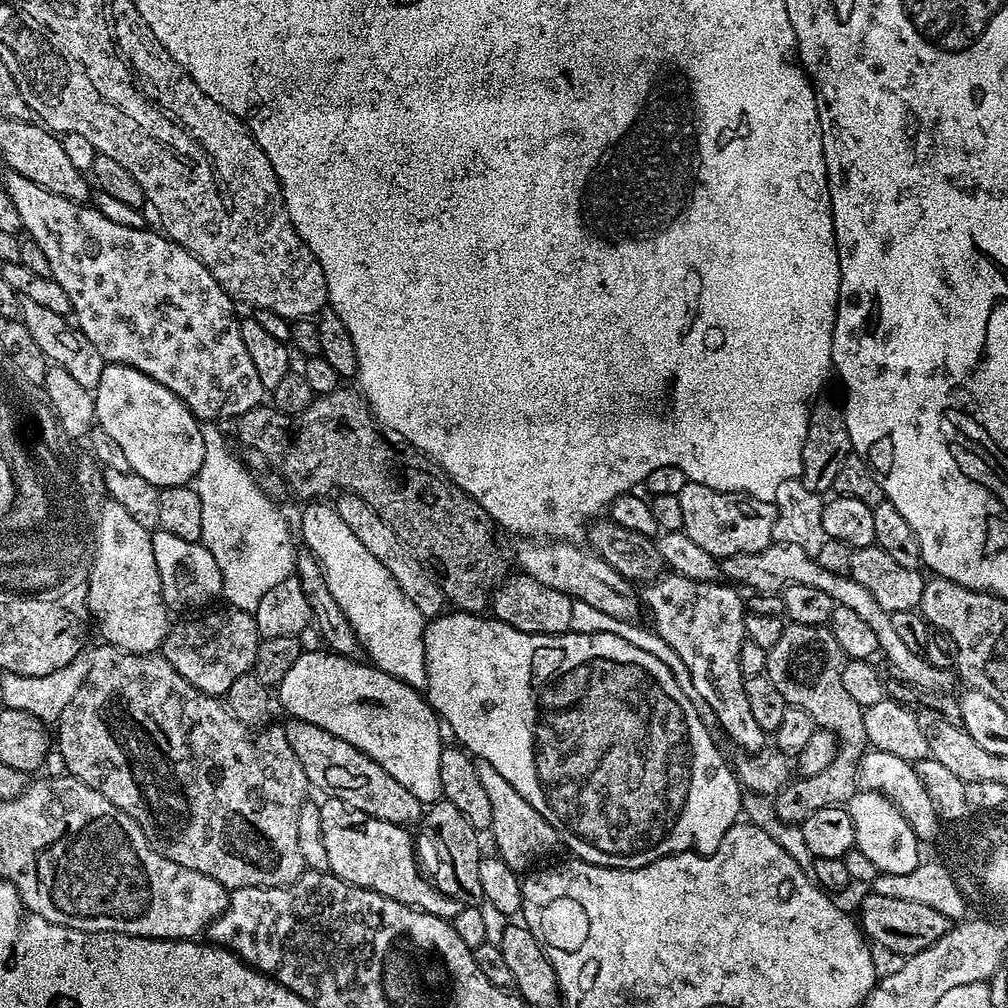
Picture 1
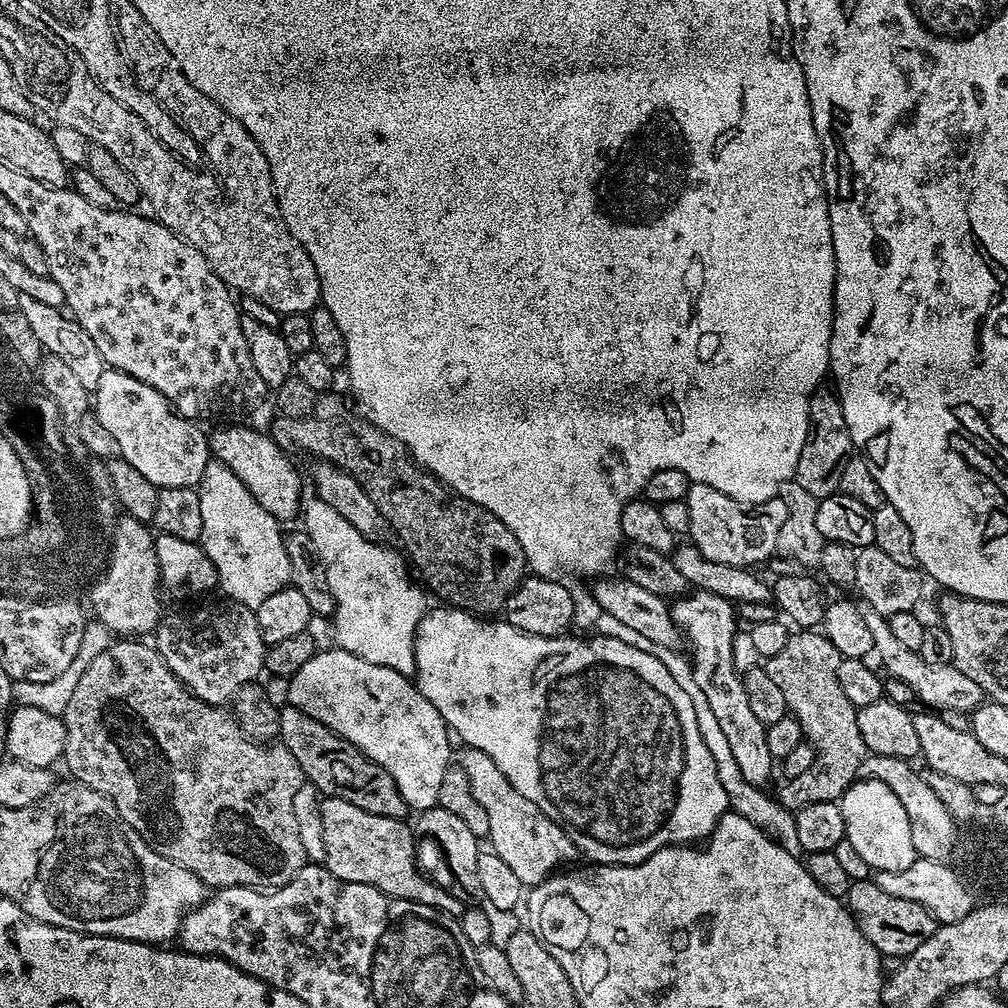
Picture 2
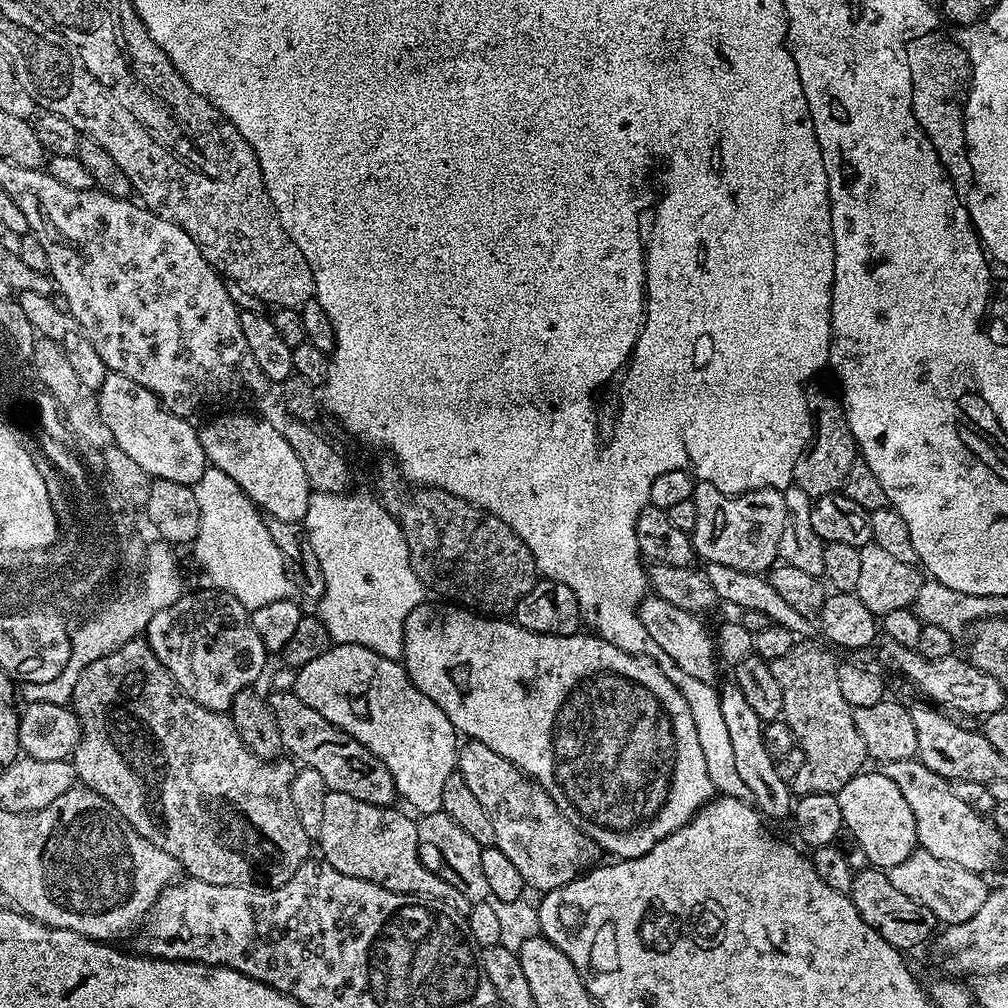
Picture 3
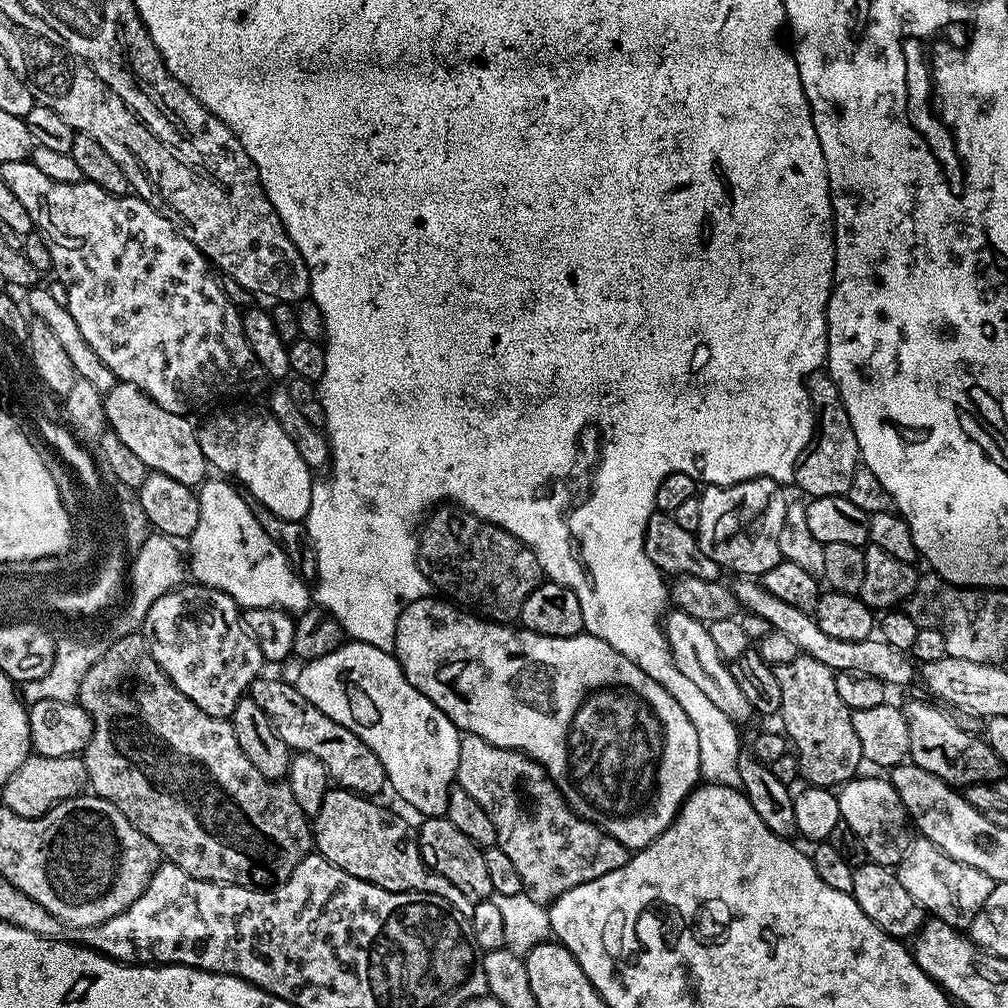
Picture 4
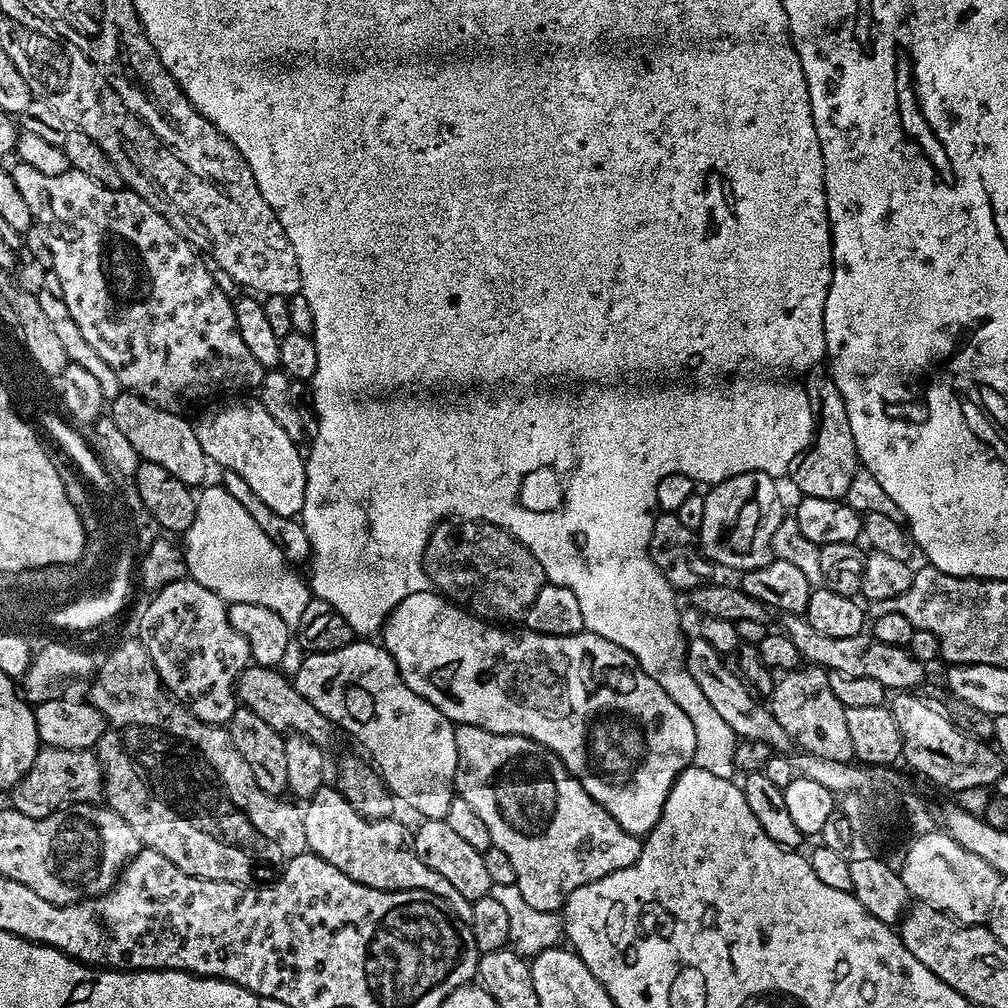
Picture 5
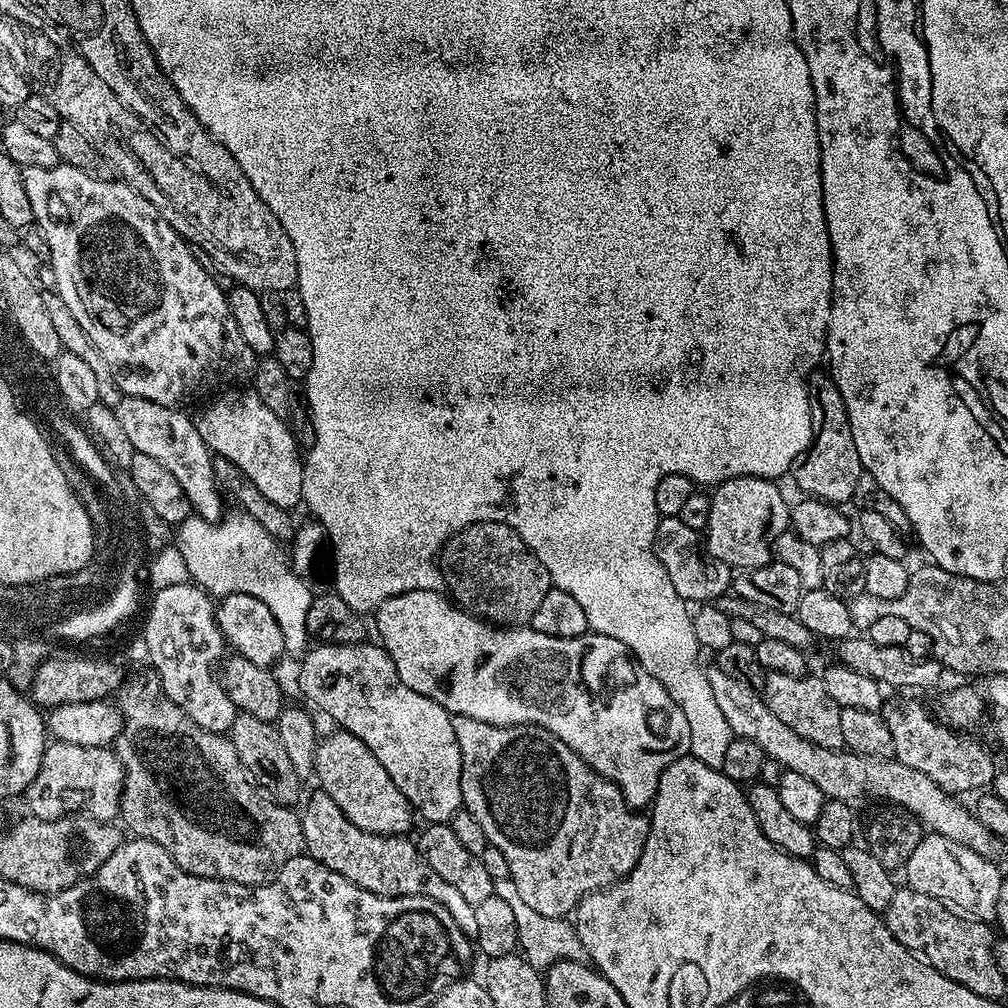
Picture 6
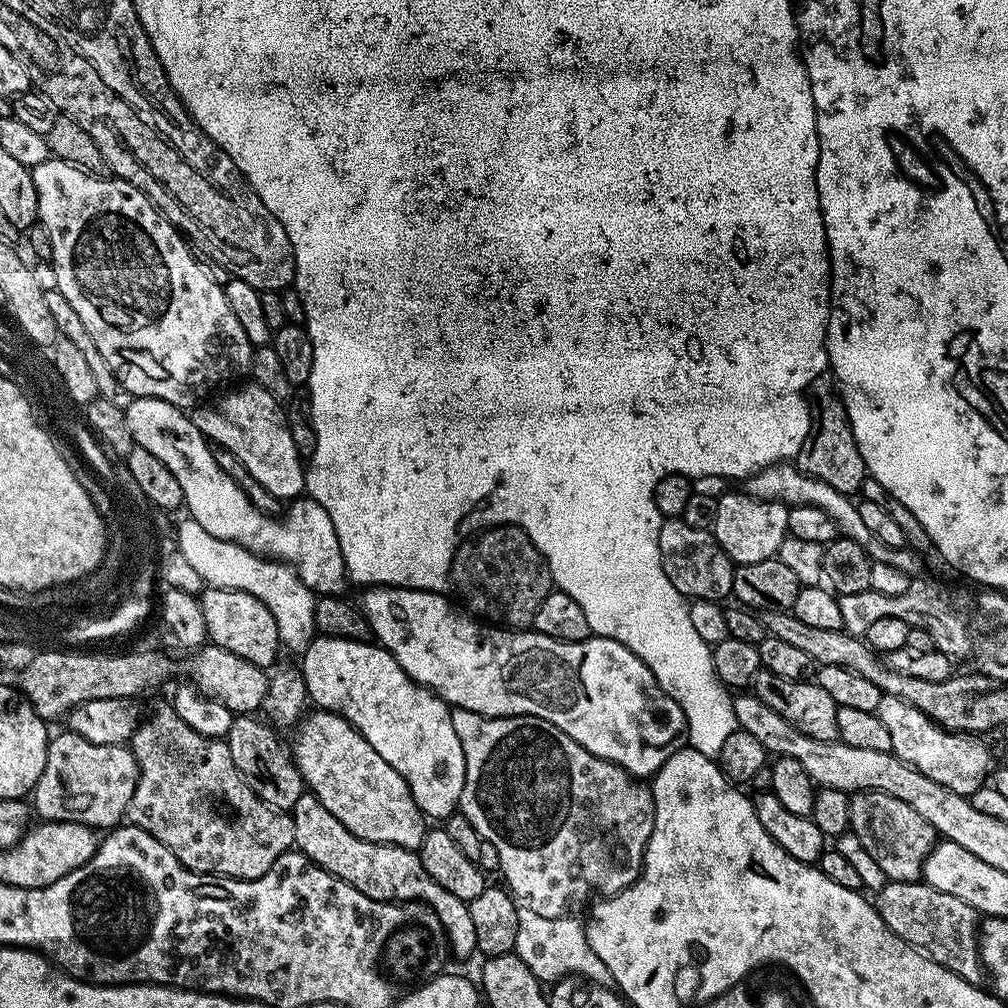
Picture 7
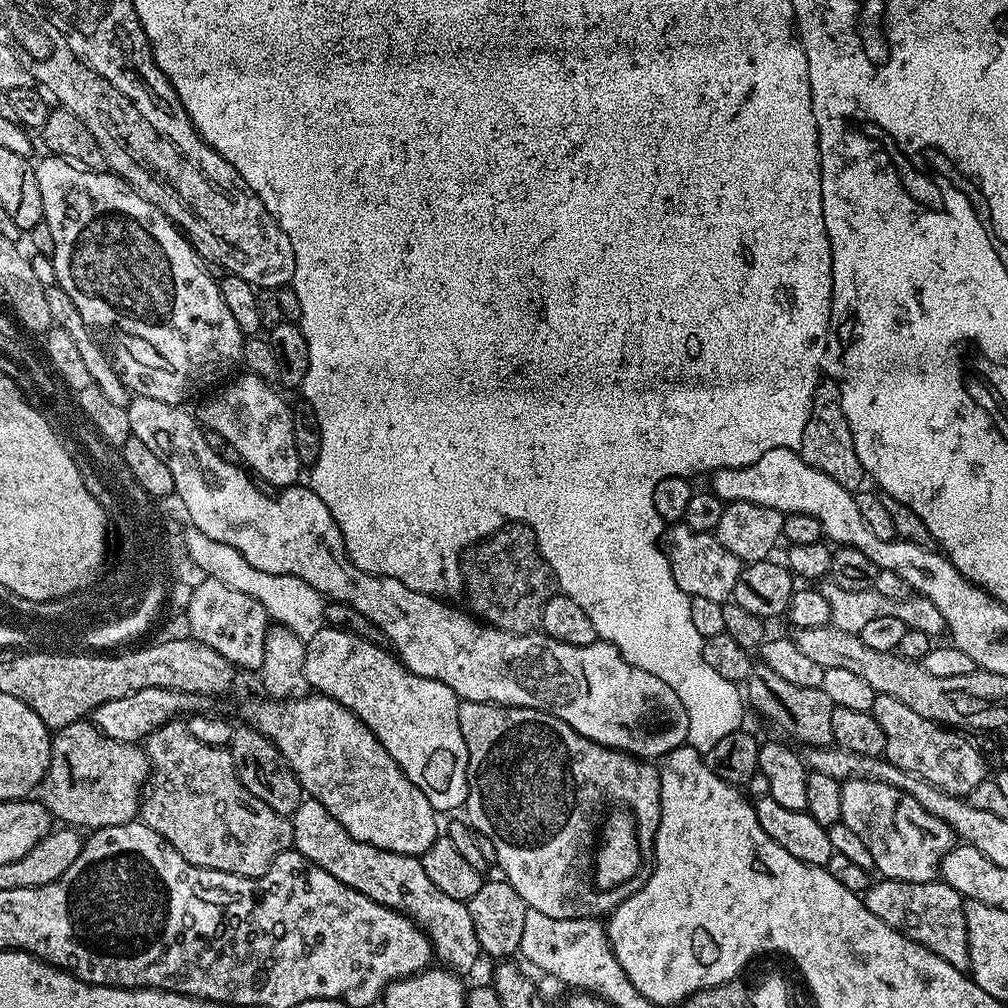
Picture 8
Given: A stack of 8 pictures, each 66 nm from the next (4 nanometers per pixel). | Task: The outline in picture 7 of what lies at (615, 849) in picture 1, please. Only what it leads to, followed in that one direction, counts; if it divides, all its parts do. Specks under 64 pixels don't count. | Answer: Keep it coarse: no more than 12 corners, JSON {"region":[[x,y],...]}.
{"region":[[369,587],[373,637],[452,708],[537,716],[633,778],[688,719],[622,642]]}

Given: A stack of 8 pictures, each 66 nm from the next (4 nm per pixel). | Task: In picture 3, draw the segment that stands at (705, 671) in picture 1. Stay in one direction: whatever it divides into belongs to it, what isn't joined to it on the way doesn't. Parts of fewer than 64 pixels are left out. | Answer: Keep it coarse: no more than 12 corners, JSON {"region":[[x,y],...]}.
{"region":[[735,682],[721,687],[734,767],[751,803],[787,821],[794,793],[762,742],[764,724]]}

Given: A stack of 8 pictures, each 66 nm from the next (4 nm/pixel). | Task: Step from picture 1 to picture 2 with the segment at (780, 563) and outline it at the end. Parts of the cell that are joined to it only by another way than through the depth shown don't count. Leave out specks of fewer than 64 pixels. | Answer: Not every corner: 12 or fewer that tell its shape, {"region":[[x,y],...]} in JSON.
{"region":[[865,607],[874,652],[929,709],[971,714],[982,686],[955,664],[906,650],[887,616]]}

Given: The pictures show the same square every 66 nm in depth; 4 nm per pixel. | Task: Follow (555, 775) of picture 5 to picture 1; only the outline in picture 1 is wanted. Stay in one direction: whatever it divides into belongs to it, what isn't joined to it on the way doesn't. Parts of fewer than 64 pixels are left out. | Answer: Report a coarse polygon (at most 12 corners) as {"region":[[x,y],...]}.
{"region":[[490,766],[476,769],[495,851],[515,870],[558,848],[554,826]]}

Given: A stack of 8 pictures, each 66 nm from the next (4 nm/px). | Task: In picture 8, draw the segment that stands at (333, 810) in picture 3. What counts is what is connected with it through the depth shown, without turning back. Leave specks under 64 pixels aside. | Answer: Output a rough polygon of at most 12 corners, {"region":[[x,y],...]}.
{"region":[[301,799],[295,851],[413,920],[435,959],[482,960],[467,903],[417,857],[358,842],[322,802]]}

